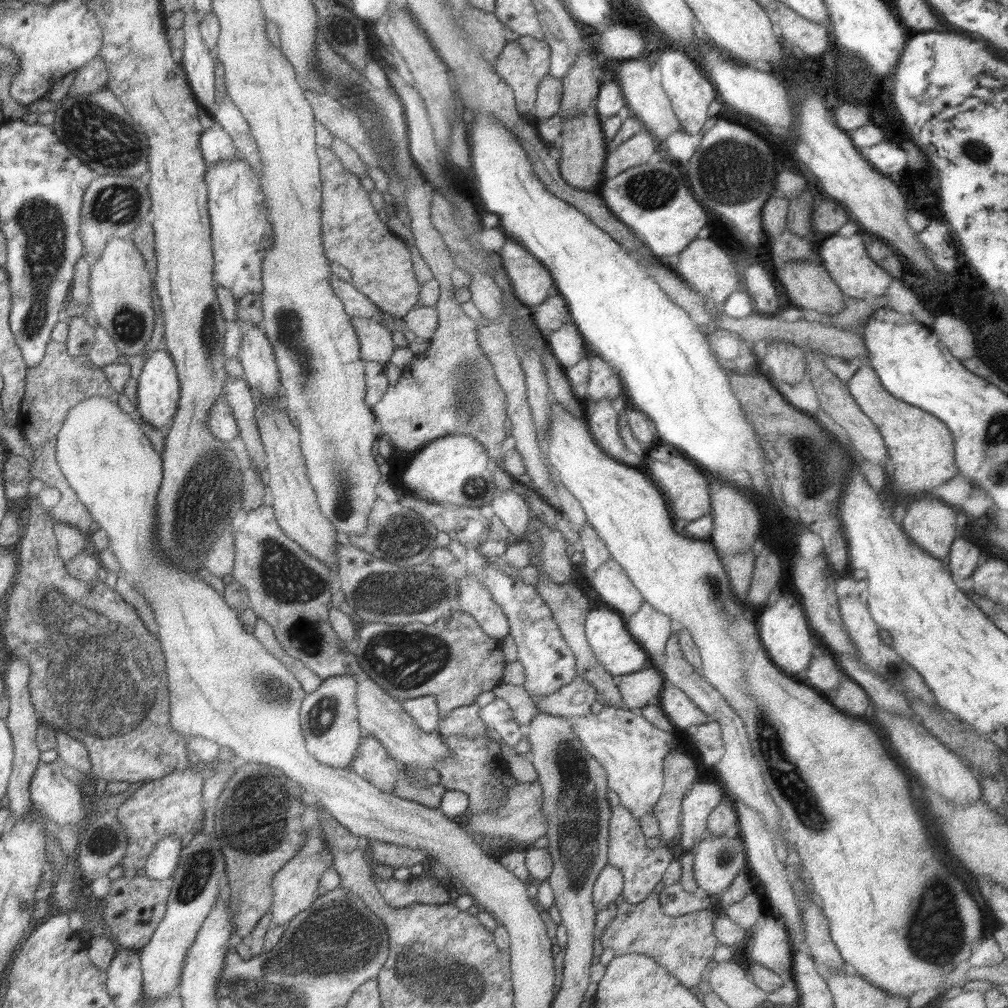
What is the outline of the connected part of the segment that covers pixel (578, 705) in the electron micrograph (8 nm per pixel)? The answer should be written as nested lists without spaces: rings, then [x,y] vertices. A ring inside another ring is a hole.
[[[575,678],[571,684],[565,684],[563,688],[543,698],[533,698],[541,714],[551,714],[551,716],[561,716],[561,718],[587,716],[589,706],[595,700],[597,700],[597,688],[581,678]]]

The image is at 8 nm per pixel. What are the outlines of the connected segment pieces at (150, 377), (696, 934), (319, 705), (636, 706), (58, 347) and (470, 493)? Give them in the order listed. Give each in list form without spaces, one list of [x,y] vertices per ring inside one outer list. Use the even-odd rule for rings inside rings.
[[[155,348],[143,364],[143,370],[139,374],[137,382],[137,412],[145,424],[149,424],[155,430],[167,428],[177,412],[177,402],[179,402],[179,380],[177,380],[177,370],[167,354],[165,348]]]
[[[651,892],[641,904],[619,904],[617,914],[607,926],[605,932],[597,932],[603,950],[615,950],[615,956],[623,954],[641,954],[653,958],[659,966],[663,966],[671,978],[679,982],[679,986],[687,990],[697,990],[699,982],[705,978],[705,966],[713,960],[713,954],[719,946],[719,940],[713,932],[713,910],[701,910],[677,918],[669,918],[663,914],[659,906],[659,896]]]
[[[333,676],[323,680],[321,686],[317,686],[313,694],[307,694],[305,700],[301,702],[299,716],[307,752],[317,762],[333,768],[347,768],[353,762],[363,736],[363,730],[359,726],[355,676]]]
[[[645,668],[633,674],[621,676],[619,692],[623,698],[623,708],[639,712],[651,702],[659,702],[661,682],[663,680],[655,668]]]
[[[49,340],[41,364],[27,370],[25,394],[21,400],[21,420],[19,420],[19,430],[25,436],[27,444],[31,446],[31,452],[33,452],[33,464],[29,466],[31,480],[39,478],[45,484],[45,488],[59,490],[59,502],[49,510],[49,516],[53,518],[55,524],[57,522],[67,524],[67,526],[79,528],[83,532],[89,530],[89,526],[95,520],[91,520],[89,512],[79,502],[75,490],[71,490],[71,486],[67,484],[67,480],[55,460],[55,444],[57,444],[55,438],[63,426],[67,412],[71,408],[75,408],[75,404],[79,404],[85,398],[91,398],[91,396],[109,398],[111,404],[117,404],[117,398],[119,398],[119,394],[111,388],[111,384],[107,382],[101,368],[93,366],[87,356],[71,356],[67,352],[65,344]]]
[[[443,436],[423,444],[407,468],[403,470],[403,486],[417,492],[417,498],[423,500],[441,500],[441,504],[457,506],[457,508],[485,508],[491,504],[493,496],[497,496],[497,486],[491,470],[489,456],[485,450],[473,442],[469,436]],[[417,482],[417,484],[415,484]],[[419,482],[423,488],[419,488]]]

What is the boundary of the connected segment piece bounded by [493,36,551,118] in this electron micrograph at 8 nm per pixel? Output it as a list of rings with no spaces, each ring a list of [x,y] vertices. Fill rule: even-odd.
[[[519,36],[515,42],[507,42],[505,48],[501,50],[501,54],[497,56],[493,70],[501,76],[501,80],[513,90],[515,94],[515,104],[517,104],[517,112],[521,112],[521,116],[531,116],[535,102],[537,102],[537,88],[539,82],[549,76],[549,44],[547,40],[537,40],[533,36]]]

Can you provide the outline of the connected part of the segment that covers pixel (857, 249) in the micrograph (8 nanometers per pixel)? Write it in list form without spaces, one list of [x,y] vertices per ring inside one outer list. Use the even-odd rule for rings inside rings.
[[[851,234],[851,236],[831,236],[827,238],[821,248],[817,250],[821,264],[825,266],[825,270],[829,272],[829,276],[833,278],[833,282],[839,286],[839,290],[845,294],[845,298],[857,298],[857,300],[871,300],[871,298],[879,298],[887,286],[891,286],[891,282],[895,280],[893,276],[889,276],[885,272],[885,268],[881,268],[879,264],[875,264],[865,248],[865,242],[859,234]]]

